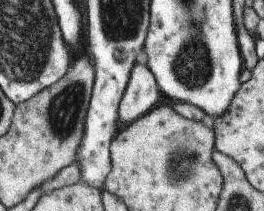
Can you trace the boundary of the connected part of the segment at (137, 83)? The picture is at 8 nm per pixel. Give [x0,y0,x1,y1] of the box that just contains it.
[118,62,161,125]

